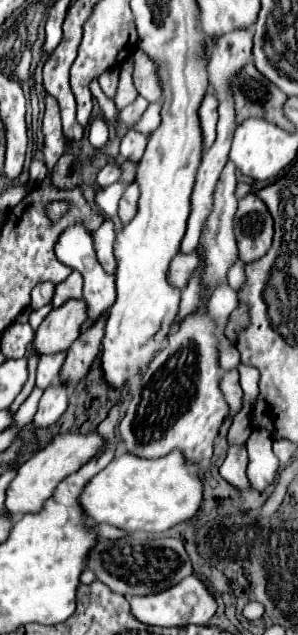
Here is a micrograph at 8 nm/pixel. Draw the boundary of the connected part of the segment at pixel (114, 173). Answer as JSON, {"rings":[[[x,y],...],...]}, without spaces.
{"rings":[[[108,164],[108,166],[104,166],[104,168],[96,174],[96,186],[98,186],[98,188],[106,188],[106,186],[114,184],[114,182],[118,180],[118,176],[120,176],[118,164]]]}

